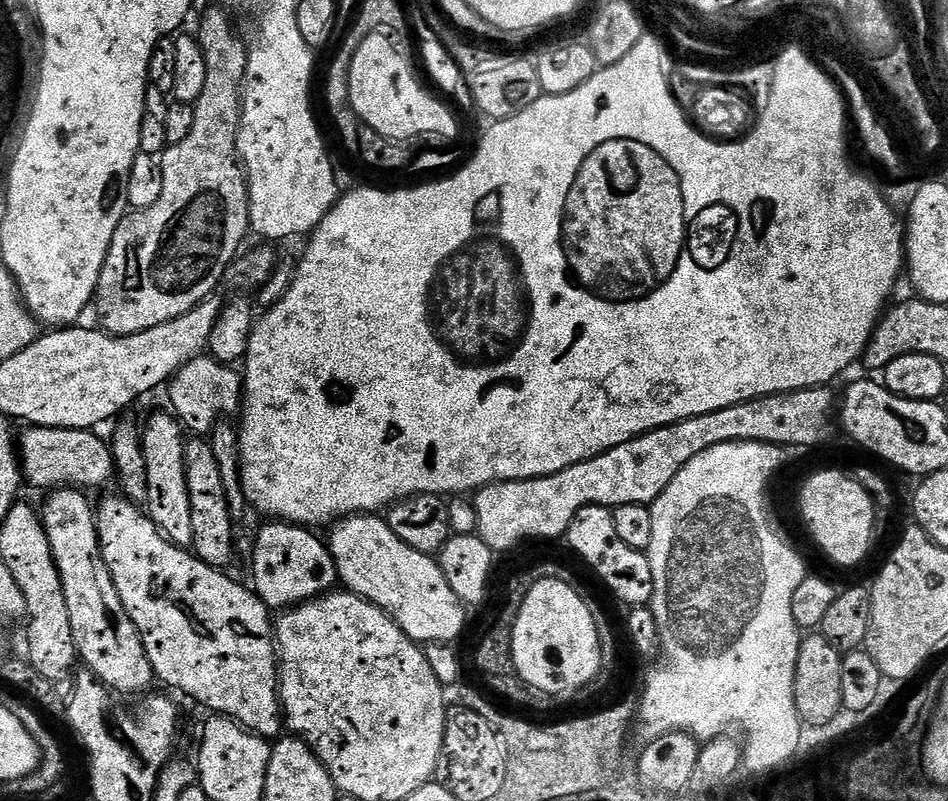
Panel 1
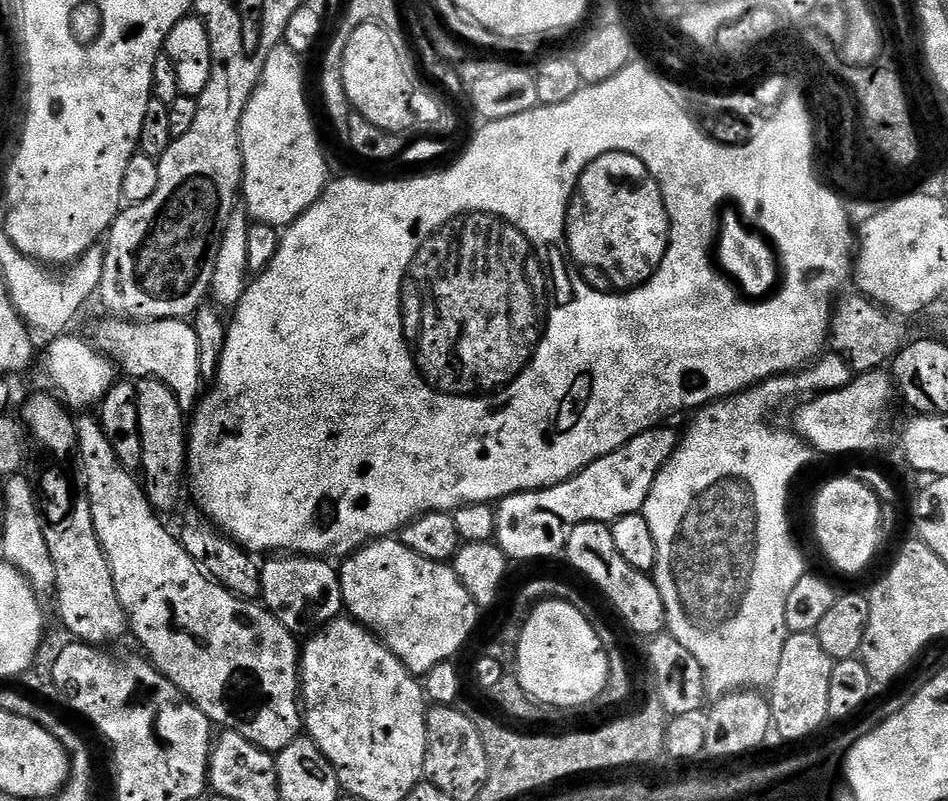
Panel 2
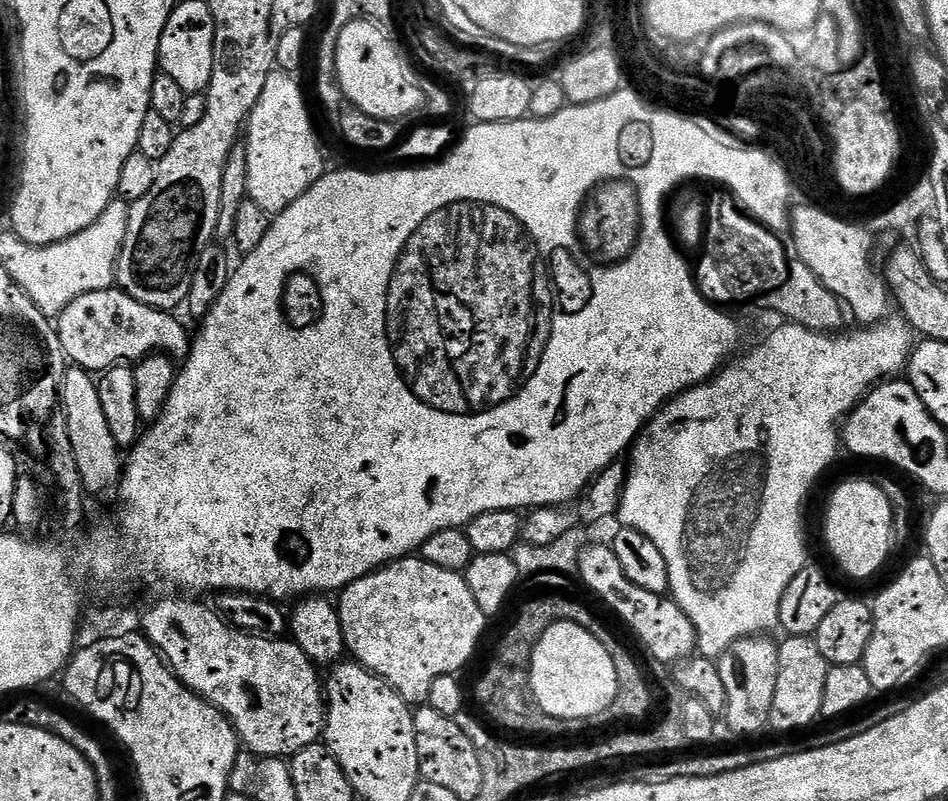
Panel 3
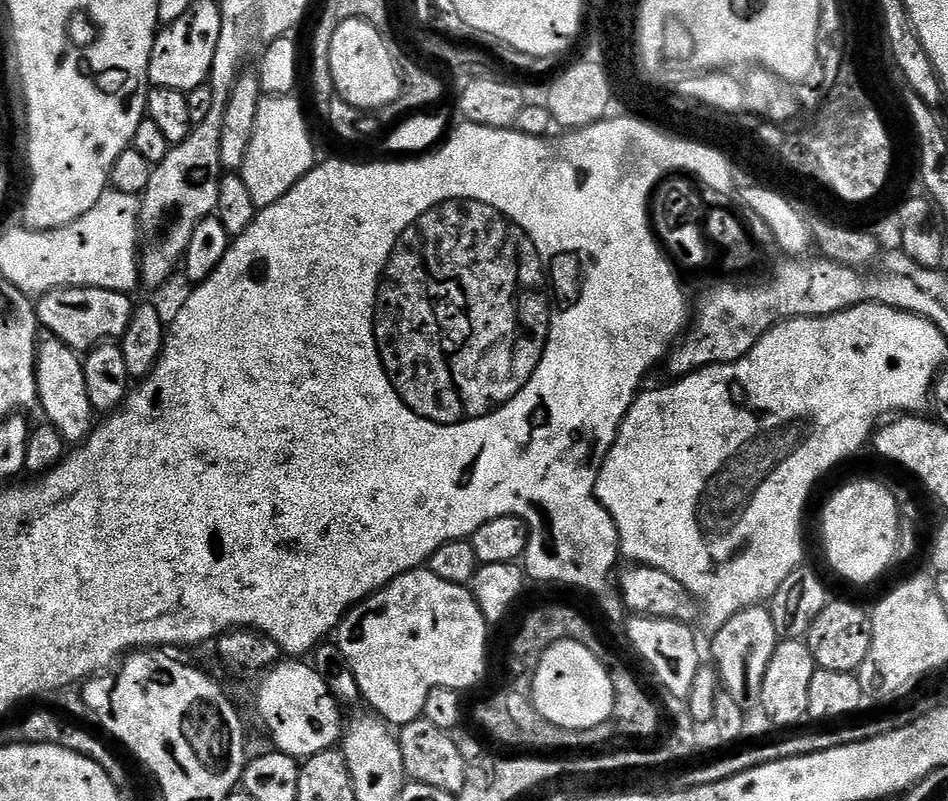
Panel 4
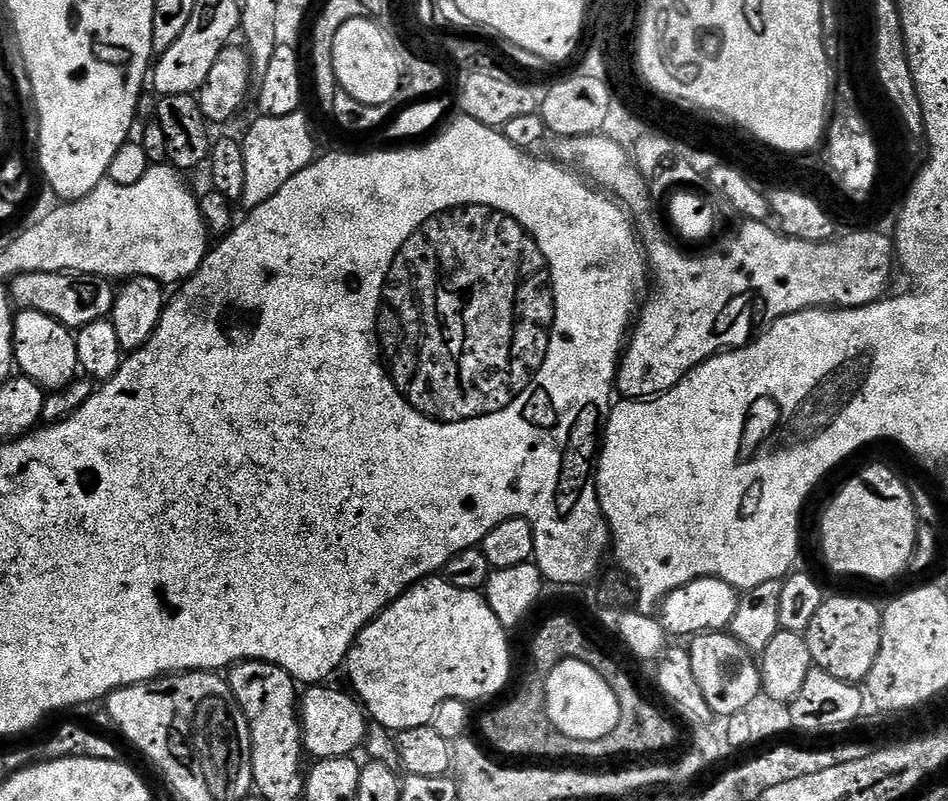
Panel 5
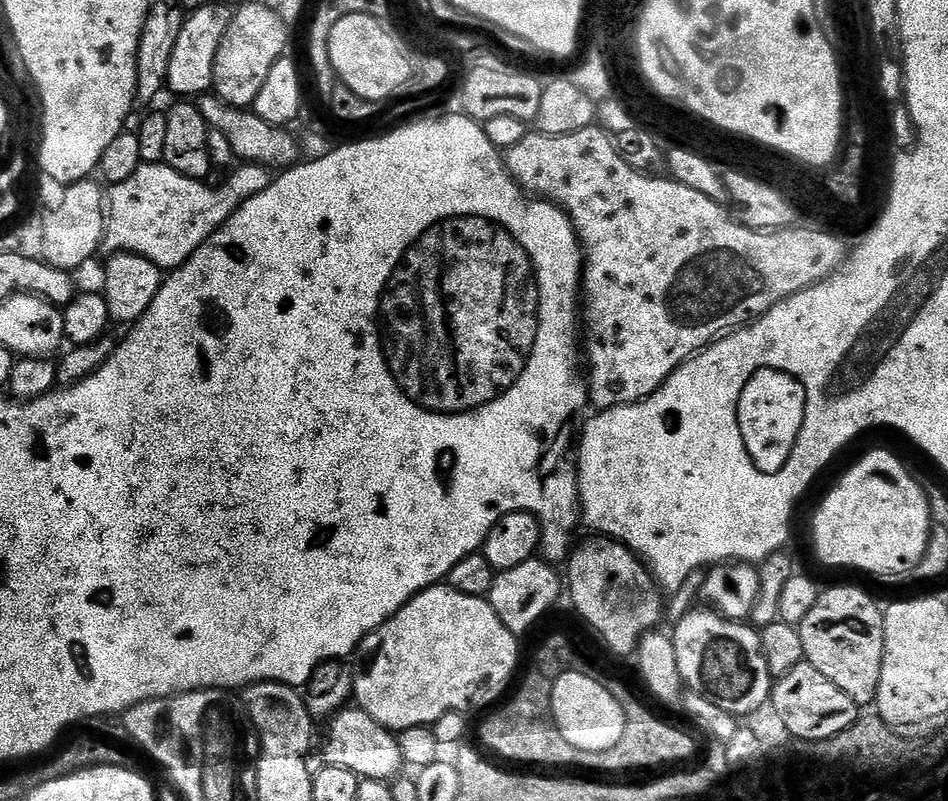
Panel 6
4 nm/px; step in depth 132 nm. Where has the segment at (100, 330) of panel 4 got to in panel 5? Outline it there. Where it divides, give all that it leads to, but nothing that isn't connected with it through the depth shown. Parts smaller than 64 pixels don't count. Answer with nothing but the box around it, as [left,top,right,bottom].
[10,272,116,330]

